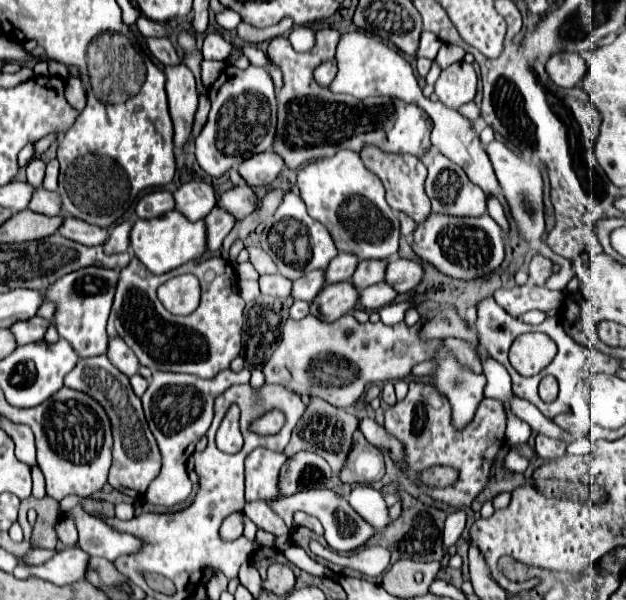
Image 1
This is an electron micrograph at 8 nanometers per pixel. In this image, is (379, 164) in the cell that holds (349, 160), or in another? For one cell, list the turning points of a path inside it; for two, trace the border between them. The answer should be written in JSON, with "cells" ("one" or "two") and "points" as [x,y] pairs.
{"cells":"two","points":[[359,152],[366,168],[382,180],[386,200],[392,207],[392,210],[397,211]]}

